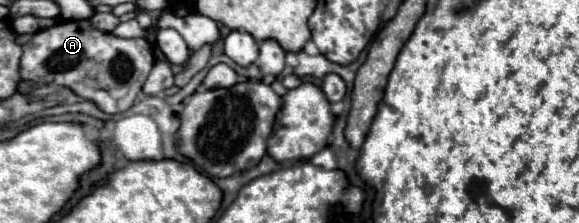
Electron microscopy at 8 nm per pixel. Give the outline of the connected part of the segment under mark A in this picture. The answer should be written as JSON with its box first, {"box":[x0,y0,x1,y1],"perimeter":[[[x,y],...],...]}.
{"box":[19,21,155,113],"perimeter":[[[63,21],[49,29],[41,29],[31,41],[21,45],[21,49],[19,75],[23,81],[67,87],[81,99],[93,101],[105,113],[127,111],[155,63],[149,41],[141,37],[113,37],[111,33],[93,29],[89,21]]]}

